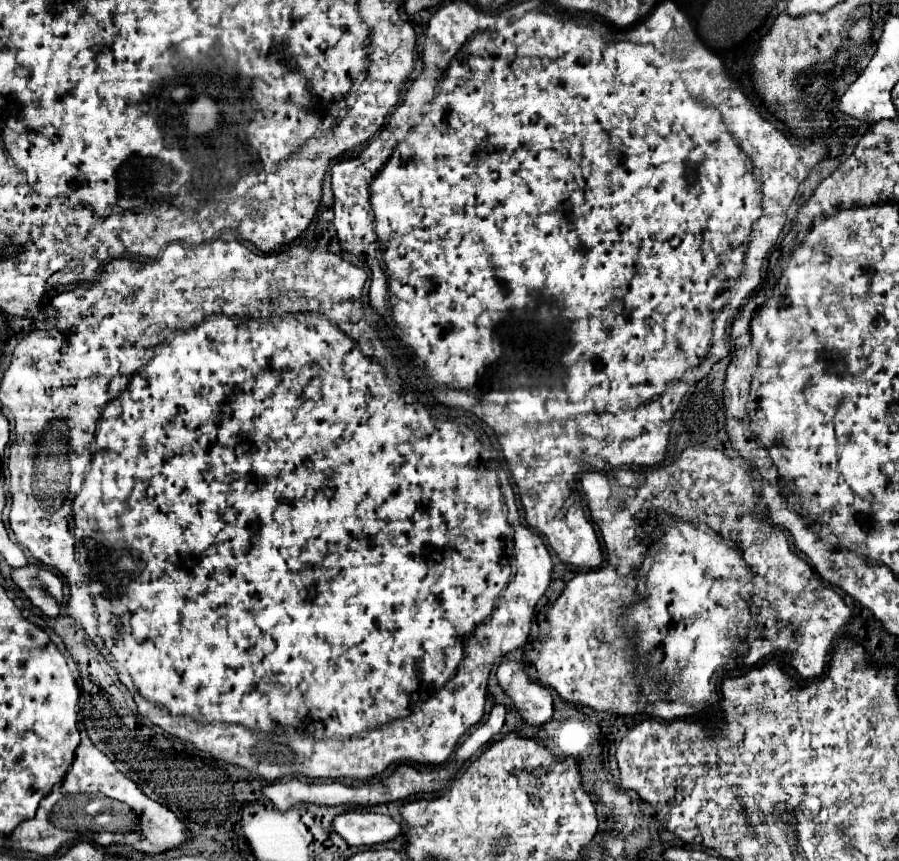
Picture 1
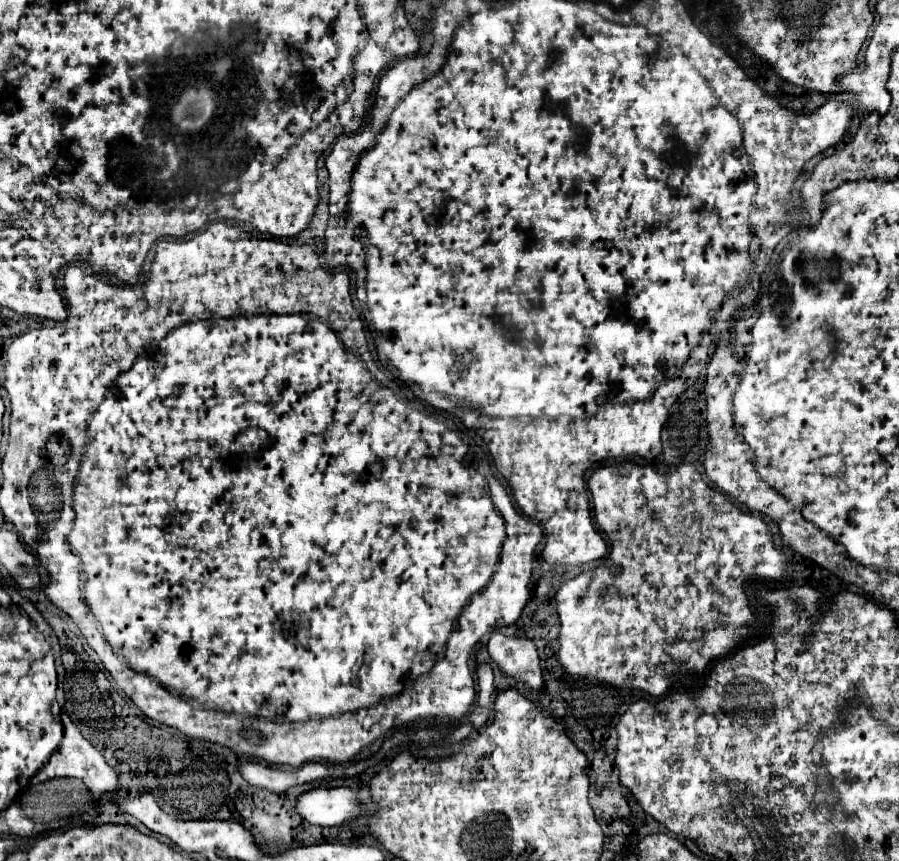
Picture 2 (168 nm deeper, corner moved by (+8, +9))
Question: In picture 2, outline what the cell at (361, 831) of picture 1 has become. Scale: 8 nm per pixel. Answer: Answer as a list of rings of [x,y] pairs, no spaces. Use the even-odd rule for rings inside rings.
[[[318,786],[304,792],[294,808],[304,820],[318,826],[336,826],[358,814],[358,796],[354,790],[338,786]]]

